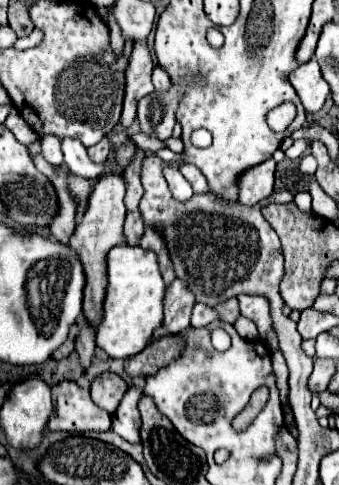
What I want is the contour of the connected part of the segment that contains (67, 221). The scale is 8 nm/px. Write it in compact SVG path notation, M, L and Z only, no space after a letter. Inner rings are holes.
M40 155L34 159L34 163L36 163L38 171L42 171L54 183L58 199L60 199L60 213L58 213L58 217L54 217L54 221L50 225L50 233L56 241L60 241L62 245L68 245L68 239L72 237L74 227L76 227L76 205L66 187L66 167L60 165L60 171L56 173L54 167Z

